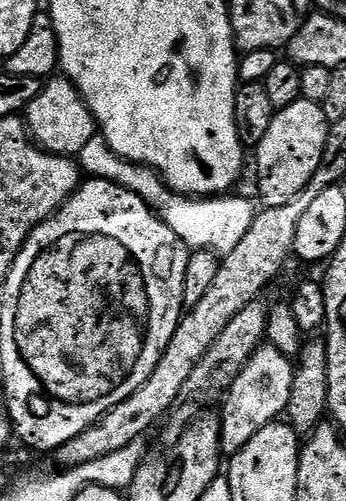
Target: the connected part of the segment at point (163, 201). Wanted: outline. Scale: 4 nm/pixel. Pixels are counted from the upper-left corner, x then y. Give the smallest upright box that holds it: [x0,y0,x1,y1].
[77,134,257,254]

